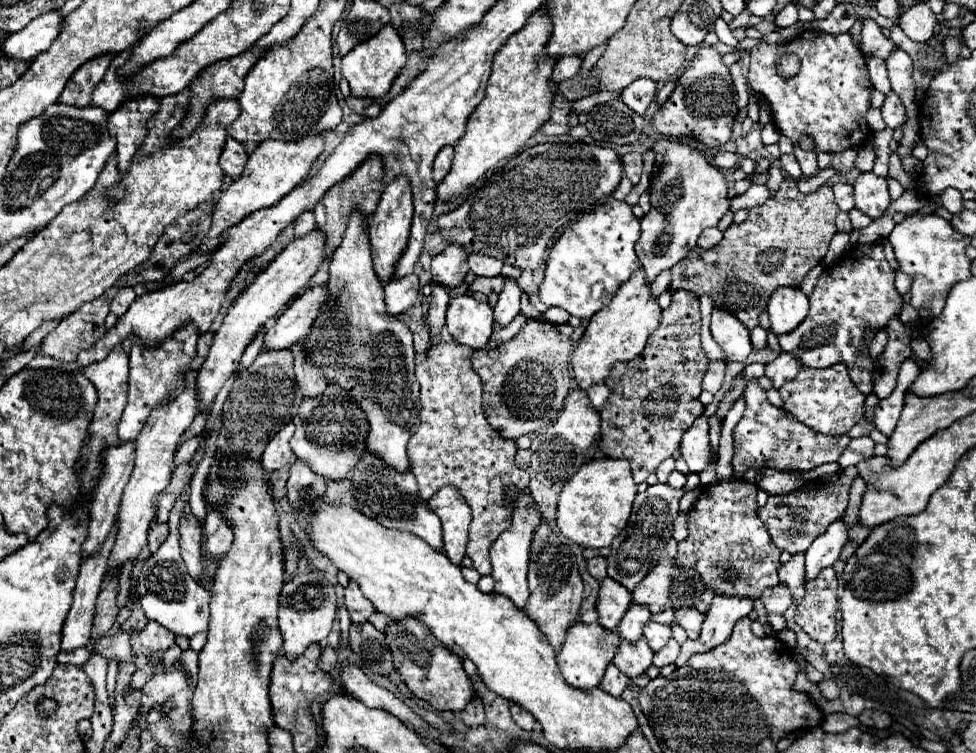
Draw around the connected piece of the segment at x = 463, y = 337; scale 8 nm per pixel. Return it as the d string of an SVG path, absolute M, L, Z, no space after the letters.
M470 295L450 301L446 311L446 329L454 341L472 349L486 347L494 327L494 311L488 303L480 303Z

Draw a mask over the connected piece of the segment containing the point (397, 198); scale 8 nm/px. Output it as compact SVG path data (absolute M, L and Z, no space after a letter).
M404 175L396 177L390 185L386 185L382 199L378 203L376 213L372 215L370 223L368 223L368 237L370 237L370 249L372 249L372 261L374 261L374 269L376 275L382 281L388 281L394 273L394 263L400 259L402 251L406 249L408 243L408 235L410 235L410 223L412 223L412 189L410 183Z

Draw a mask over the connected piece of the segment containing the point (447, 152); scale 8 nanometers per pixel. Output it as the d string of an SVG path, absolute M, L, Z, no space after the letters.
M444 147L438 153L438 157L434 161L434 181L436 183L440 183L448 175L450 165L452 165L452 157L454 157L454 147Z

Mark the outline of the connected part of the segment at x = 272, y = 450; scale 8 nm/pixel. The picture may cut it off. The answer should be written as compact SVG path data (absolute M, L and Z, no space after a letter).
M288 423L286 427L282 427L282 431L278 431L278 435L274 435L270 439L270 443L266 445L266 451L262 453L260 461L262 461L262 467L272 473L272 471L278 471L282 469L284 465L288 465L292 461L292 449L288 445L290 437L294 433L294 423Z

